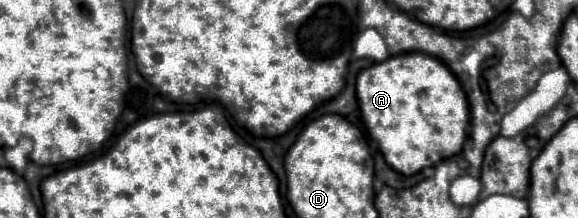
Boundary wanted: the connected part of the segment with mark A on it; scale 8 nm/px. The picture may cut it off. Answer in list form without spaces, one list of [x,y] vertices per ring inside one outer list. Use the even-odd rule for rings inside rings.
[[[401,53],[387,61],[375,63],[357,75],[357,99],[363,123],[369,135],[379,143],[379,149],[395,171],[403,175],[419,173],[429,163],[439,163],[445,157],[459,155],[467,139],[469,125],[469,103],[457,81],[457,77],[437,57],[425,53]]]

